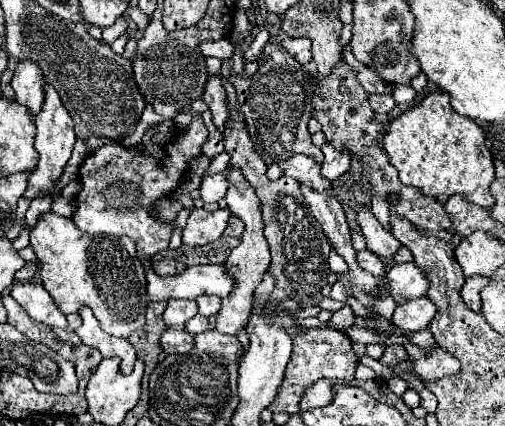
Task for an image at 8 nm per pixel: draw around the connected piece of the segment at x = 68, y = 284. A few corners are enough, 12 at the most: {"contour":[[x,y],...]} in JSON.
{"contour":[[48,211],[30,245],[64,315],[144,327],[146,275],[130,237],[96,239]]}

